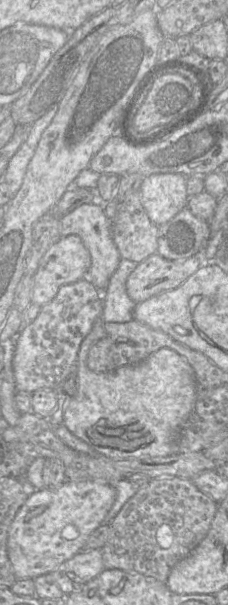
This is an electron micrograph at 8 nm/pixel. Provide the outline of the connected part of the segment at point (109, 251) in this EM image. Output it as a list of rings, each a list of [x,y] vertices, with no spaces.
[[[82,204],[60,217],[61,236],[78,235],[91,256],[91,266],[87,272],[88,280],[100,291],[104,291],[111,276],[121,260],[120,253],[112,237],[112,221],[104,213],[103,207],[94,204]]]

